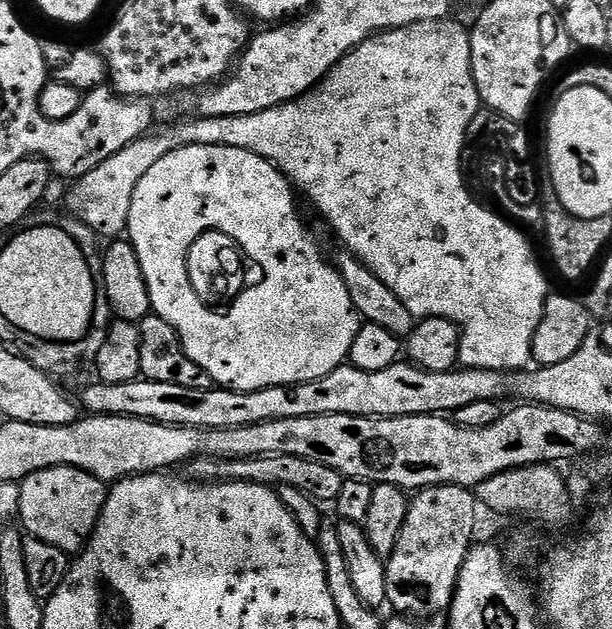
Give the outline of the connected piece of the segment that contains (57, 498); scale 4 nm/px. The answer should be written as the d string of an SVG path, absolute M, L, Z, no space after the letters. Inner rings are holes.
M68 466L45 468L36 474L28 474L28 478L18 484L18 489L20 502L17 519L22 520L21 527L33 539L48 542L68 554L81 552L90 541L108 491L107 485L92 474Z

